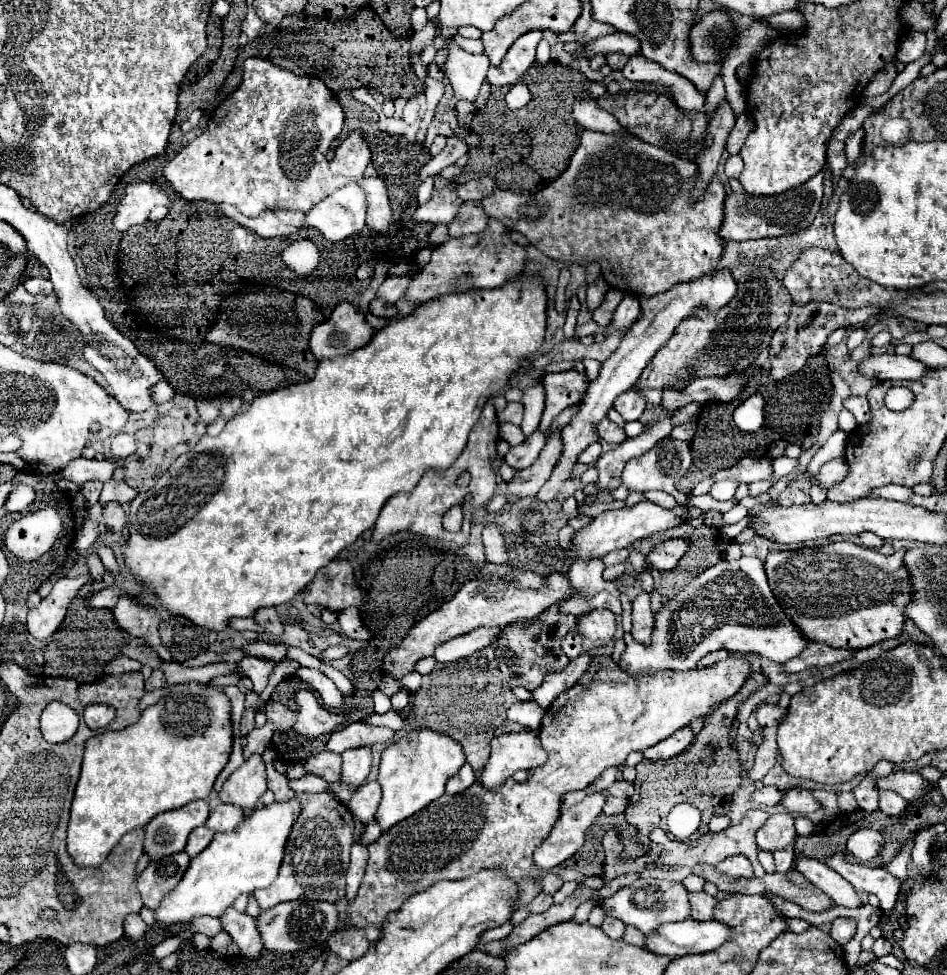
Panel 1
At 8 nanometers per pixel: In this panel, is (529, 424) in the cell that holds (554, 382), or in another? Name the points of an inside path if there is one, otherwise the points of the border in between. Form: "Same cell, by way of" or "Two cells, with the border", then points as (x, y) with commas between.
Two cells, with the border (538, 429), (539, 424), (541, 422), (545, 404), (545, 394), (543, 393), (541, 383)

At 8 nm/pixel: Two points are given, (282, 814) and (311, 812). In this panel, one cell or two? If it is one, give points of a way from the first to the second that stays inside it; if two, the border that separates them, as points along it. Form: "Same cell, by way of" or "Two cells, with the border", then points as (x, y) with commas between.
Two cells, with the border (290, 834), (292, 824), (294, 824), (295, 819), (298, 817), (299, 811), (301, 811), (299, 801), (295, 801), (295, 799), (280, 803), (275, 801)

